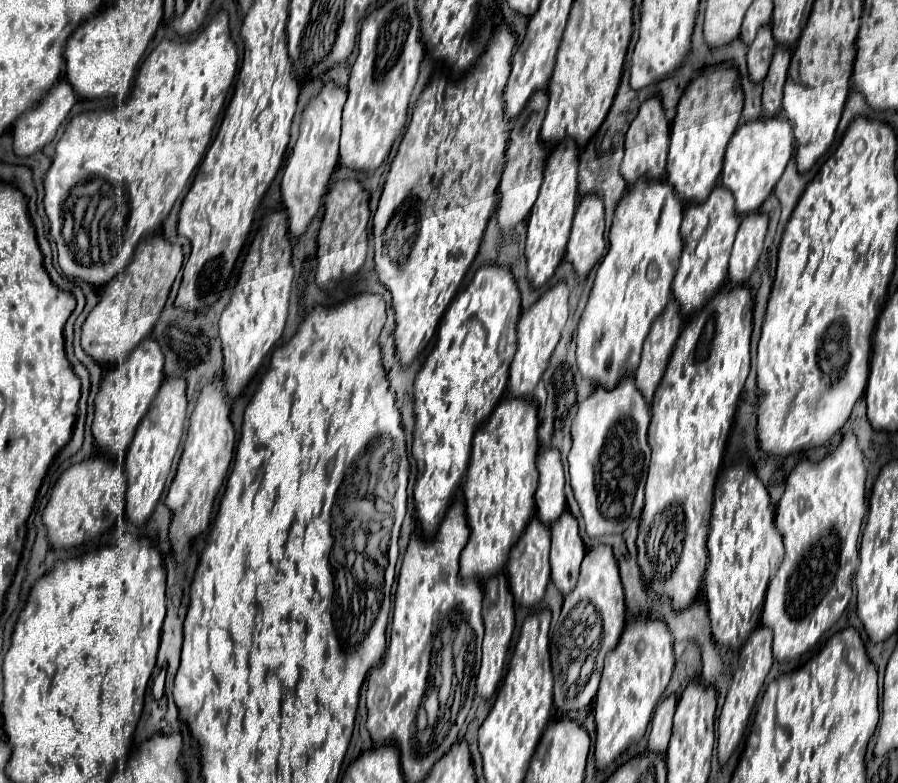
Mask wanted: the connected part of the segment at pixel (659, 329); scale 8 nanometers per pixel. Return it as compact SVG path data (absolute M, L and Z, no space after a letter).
M669 301L669 305L661 313L661 317L657 317L657 321L653 323L653 327L645 339L641 365L635 373L635 383L641 389L647 405L651 405L655 389L665 375L669 357L671 357L675 341L681 333L681 327L683 327L683 321L681 321L677 303Z

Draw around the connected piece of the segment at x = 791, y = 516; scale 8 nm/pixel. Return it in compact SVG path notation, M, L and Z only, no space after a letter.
M845 433L839 447L823 461L811 463L805 459L787 477L785 493L777 505L775 517L777 531L785 543L785 557L777 575L769 583L761 615L761 625L773 629L773 655L777 661L791 661L807 653L821 635L837 623L851 599L851 577L859 565L861 523L867 513L865 477L867 467L853 433Z

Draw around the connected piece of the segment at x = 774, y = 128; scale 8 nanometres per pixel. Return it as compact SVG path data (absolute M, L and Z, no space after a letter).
M775 115L771 119L759 117L757 121L747 121L735 131L727 145L721 183L733 193L735 211L739 215L757 211L763 205L763 201L771 195L775 183L783 175L793 155L793 143L793 127L789 125L789 121L783 119L783 115Z

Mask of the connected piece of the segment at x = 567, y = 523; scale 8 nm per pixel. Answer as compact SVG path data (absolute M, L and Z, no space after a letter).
M565 511L551 525L551 581L563 595L575 589L583 557L585 545L579 537L577 519Z

